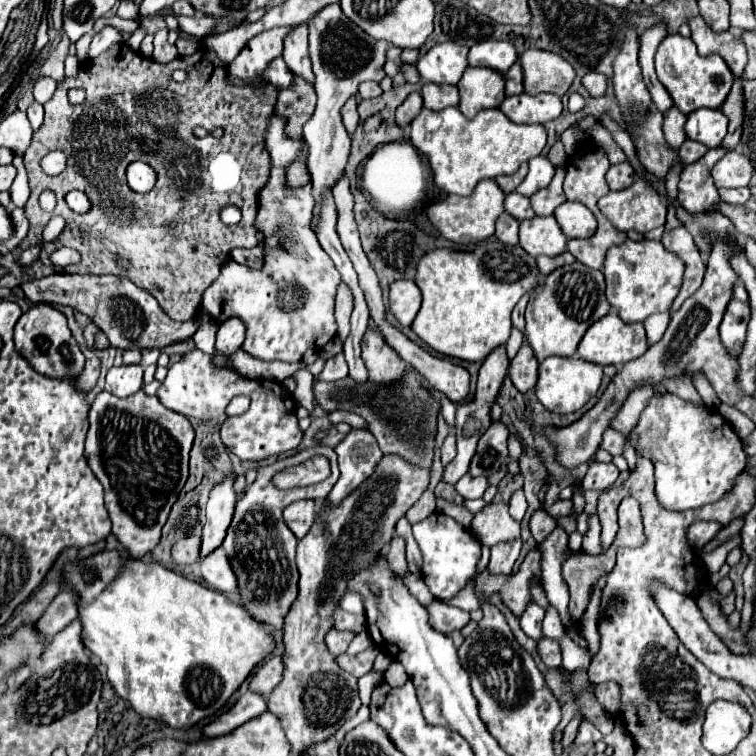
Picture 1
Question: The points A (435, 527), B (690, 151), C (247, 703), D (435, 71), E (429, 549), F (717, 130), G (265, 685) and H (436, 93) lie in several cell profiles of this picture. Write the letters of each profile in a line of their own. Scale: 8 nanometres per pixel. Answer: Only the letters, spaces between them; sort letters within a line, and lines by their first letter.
A E
B
C
D
F
G
H

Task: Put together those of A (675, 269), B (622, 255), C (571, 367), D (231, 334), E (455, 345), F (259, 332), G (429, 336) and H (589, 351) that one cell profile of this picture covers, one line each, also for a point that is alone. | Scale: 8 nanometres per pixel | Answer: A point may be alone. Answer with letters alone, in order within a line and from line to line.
A B
C
D
E G
F
H

